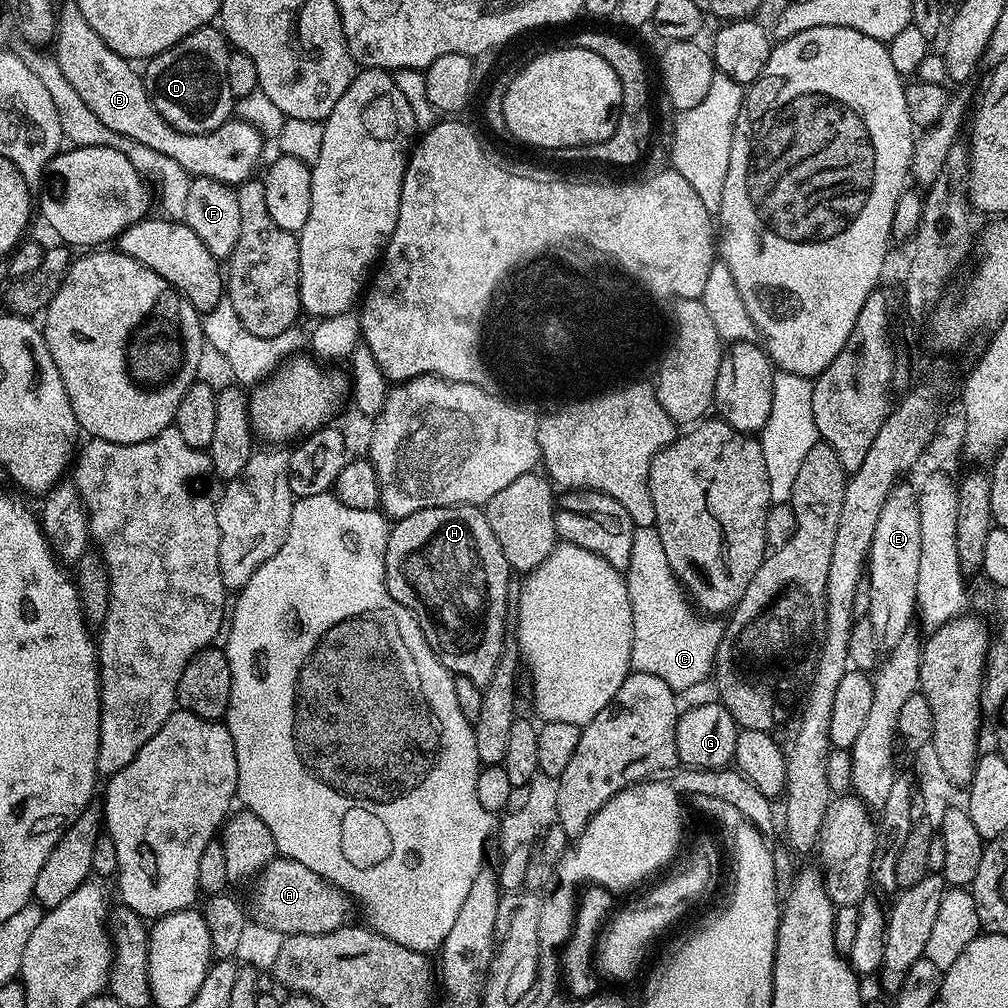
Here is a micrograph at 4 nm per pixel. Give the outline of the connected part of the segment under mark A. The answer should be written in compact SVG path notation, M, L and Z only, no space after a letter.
M283 858L271 860L254 883L260 887L260 893L252 900L255 923L263 925L269 933L280 932L281 937L330 934L349 923L348 915L354 909L353 901L341 888L314 874L310 866L302 866L302 862Z

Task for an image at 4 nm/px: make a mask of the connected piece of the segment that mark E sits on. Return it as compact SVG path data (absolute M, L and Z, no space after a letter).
M905 482L897 483L878 514L878 526L874 526L874 542L868 551L866 575L870 582L870 608L866 619L874 626L876 639L881 649L891 650L909 632L911 622L917 615L916 595L918 594L918 558L922 558L922 518L918 514L918 492Z

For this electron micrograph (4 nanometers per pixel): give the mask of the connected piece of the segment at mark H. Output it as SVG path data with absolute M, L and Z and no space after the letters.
M452 504L448 508L423 508L409 516L399 517L391 525L388 534L388 549L384 555L384 585L388 588L390 598L394 598L406 610L410 610L416 615L416 621L422 626L426 634L426 642L434 650L437 658L443 662L453 676L465 676L470 678L470 682L477 684L479 688L484 688L494 678L498 670L498 662L502 658L502 650L506 633L504 627L510 624L510 600L508 604L508 575L510 569L506 562L506 554L502 554L502 546L498 546L498 538L494 538L494 530L490 530L490 522L485 518L483 511L479 507L470 504Z

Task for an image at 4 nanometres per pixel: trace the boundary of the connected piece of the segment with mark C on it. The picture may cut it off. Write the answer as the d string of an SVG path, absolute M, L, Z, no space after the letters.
M655 527L637 528L634 534L634 546L630 550L630 566L626 573L628 582L628 601L632 607L634 618L634 642L632 643L632 668L638 672L654 674L654 678L662 678L673 690L692 688L704 679L711 677L716 662L718 642L724 633L724 624L716 618L704 618L694 611L689 597L680 587L680 581L670 570L670 562L666 562L666 550L662 546L660 536Z

